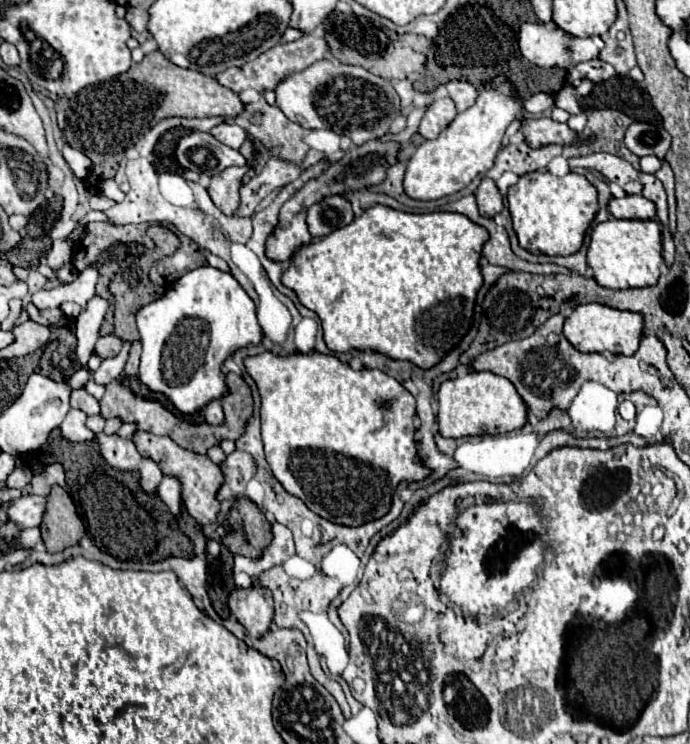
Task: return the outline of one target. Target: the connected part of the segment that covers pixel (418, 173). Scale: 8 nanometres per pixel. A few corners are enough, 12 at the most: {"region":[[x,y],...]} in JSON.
{"region":[[503,78],[425,140],[403,190],[437,200],[489,170],[521,112]]}

